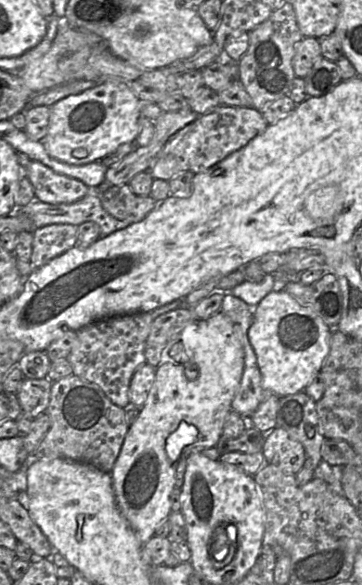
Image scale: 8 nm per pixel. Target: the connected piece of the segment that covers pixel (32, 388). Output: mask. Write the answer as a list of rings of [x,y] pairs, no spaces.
[[[47,377],[42,379],[24,378],[16,395],[23,413],[32,418],[44,413],[50,399],[51,385]]]

